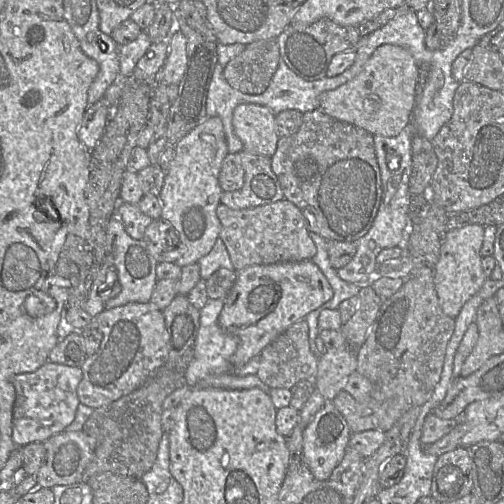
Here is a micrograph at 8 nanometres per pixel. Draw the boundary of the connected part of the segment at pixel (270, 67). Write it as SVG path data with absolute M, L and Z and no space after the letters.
M276 39L255 41L227 63L223 75L232 88L244 94L261 94L269 86L279 60Z

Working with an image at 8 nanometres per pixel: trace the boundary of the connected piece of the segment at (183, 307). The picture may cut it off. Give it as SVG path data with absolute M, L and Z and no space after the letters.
M182 294L174 297L163 310L163 314L169 337L168 361L140 388L106 406L94 409L83 428L83 431L94 440L94 453L83 472L82 482L87 483L92 476L103 472L141 479L156 461L164 432L163 402L173 391L186 384L185 371L192 359L200 323L200 310Z

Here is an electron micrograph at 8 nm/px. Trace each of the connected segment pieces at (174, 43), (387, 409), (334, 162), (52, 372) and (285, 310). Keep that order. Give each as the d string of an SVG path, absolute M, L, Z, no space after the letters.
M175 27L168 38L168 43L168 56L160 72L160 80L167 85L179 85L187 69L187 38Z
M417 267L416 270L412 270L410 275L406 279L404 279L404 283L401 286L401 288L390 298L381 302L379 312L368 331L364 344L361 347L359 347L357 350L355 350L356 358L357 358L356 371L361 375L363 375L364 377L366 377L372 383L374 387L372 391L372 398L369 402L360 403L357 400L355 400L349 393L342 390L331 401L331 403L345 418L349 426L349 429L351 431L351 434L352 433L355 434L355 433L359 433L367 430L379 430L384 433L387 433L403 414L408 412L413 407L416 407L416 406L421 407L431 398L434 392L434 389L441 377L444 360L446 356L447 344L455 330L455 319L446 315L439 304L437 292L433 282L433 277L434 277L434 271L429 267Z
M320 108L303 113L299 130L293 135L279 138L277 149L271 157L271 167L280 183L284 198L292 202L301 211L309 232L320 235L326 241L336 240L356 243L371 228L382 200L382 179L375 153L374 138L368 131L352 124L342 122L326 114Z
M47 361L34 372L13 376L12 383L16 396L13 406L12 439L16 447L33 442L44 443L61 433L75 419L80 403L77 386L82 380L82 369Z
M311 260L252 265L237 271L236 281L218 318L219 325L239 340L230 363L242 367L259 356L281 333L331 300L333 294L327 278Z

